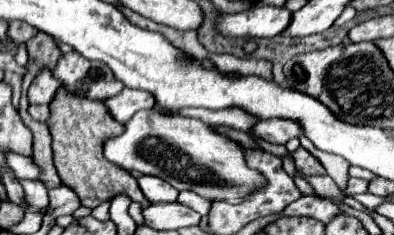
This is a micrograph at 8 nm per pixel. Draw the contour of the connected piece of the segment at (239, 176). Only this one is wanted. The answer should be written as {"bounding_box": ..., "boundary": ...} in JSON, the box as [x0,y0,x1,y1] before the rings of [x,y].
{"bounding_box":[104,108,264,204],"boundary":[[[158,108],[136,112],[136,116],[132,116],[124,124],[124,132],[120,136],[114,136],[104,142],[104,156],[128,172],[138,170],[140,174],[158,176],[172,184],[176,190],[192,190],[204,196],[206,200],[232,200],[232,204],[236,204],[240,196],[246,196],[248,192],[254,192],[256,188],[260,188],[260,184],[264,184],[264,178],[260,178],[256,170],[246,166],[242,148],[238,144],[216,134],[212,128],[208,128],[204,122],[196,118],[168,114]]]}

